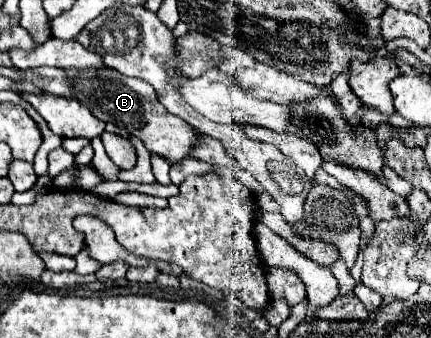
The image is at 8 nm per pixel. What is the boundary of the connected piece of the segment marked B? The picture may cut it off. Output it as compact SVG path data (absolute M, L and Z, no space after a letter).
M109 67L105 69L63 69L67 81L73 85L73 93L77 93L77 101L87 105L87 109L105 123L115 123L117 127L127 129L133 137L139 137L151 153L163 155L169 163L177 163L185 159L191 147L197 141L197 131L187 125L181 117L171 115L165 107L157 101L155 89L135 77L125 77L119 71Z

